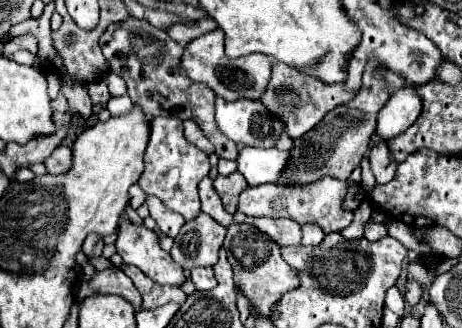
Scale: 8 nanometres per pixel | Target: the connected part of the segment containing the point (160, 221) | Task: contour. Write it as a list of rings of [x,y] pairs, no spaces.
[[[153,196],[147,198],[147,206],[149,206],[149,212],[151,212],[151,216],[155,218],[159,230],[161,230],[163,234],[175,238],[175,236],[179,234],[181,226],[185,224],[185,220],[183,220],[177,212],[171,212],[169,208],[165,208],[163,202],[157,200],[157,198],[153,198]]]

